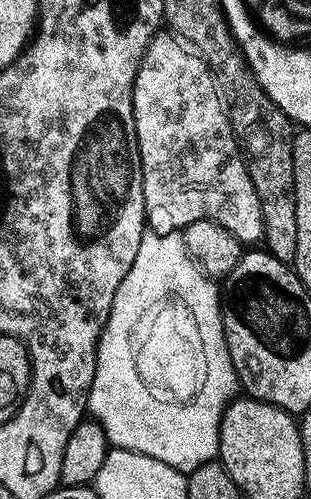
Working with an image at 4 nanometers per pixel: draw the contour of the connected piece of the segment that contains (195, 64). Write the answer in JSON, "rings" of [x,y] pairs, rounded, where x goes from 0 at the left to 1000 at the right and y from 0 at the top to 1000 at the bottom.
{"rings":[[[511,62],[479,82],[479,92],[460,110],[453,132],[434,150],[434,166],[428,168],[428,228],[434,230],[434,263],[441,265],[441,301],[453,313],[453,357],[460,359],[469,429],[576,427],[588,443],[605,445],[633,443],[646,435],[678,437],[682,443],[695,443],[707,453],[717,453],[723,461],[743,463],[762,475],[762,481],[788,491],[820,481],[830,485],[849,473],[839,401],[820,383],[814,361],[804,357],[797,329],[762,289],[762,277],[749,273],[736,228],[701,180],[698,166],[685,160],[685,144],[672,140],[672,128],[650,118],[643,106],[624,102],[605,88],[585,86],[553,64]]]}

